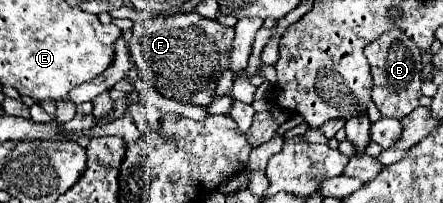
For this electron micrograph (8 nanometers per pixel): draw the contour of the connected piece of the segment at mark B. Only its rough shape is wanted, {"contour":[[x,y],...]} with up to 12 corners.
{"contour":[[402,31],[364,49],[372,99],[402,119],[422,97],[420,49]]}

